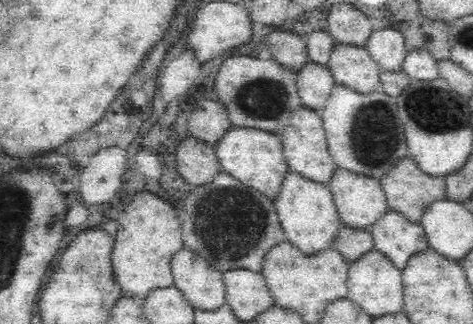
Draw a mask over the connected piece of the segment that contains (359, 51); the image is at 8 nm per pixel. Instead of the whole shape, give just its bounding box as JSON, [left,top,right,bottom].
[325,44,381,93]

